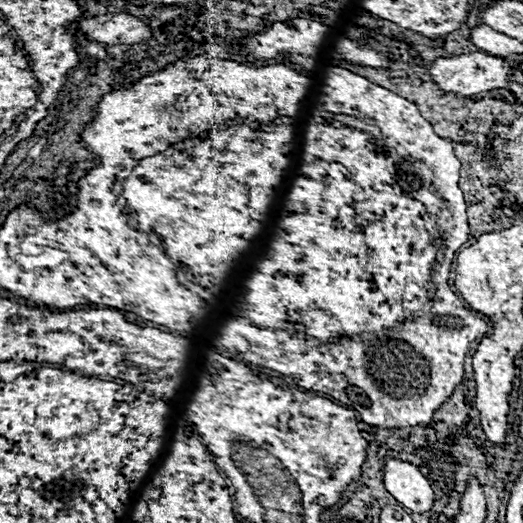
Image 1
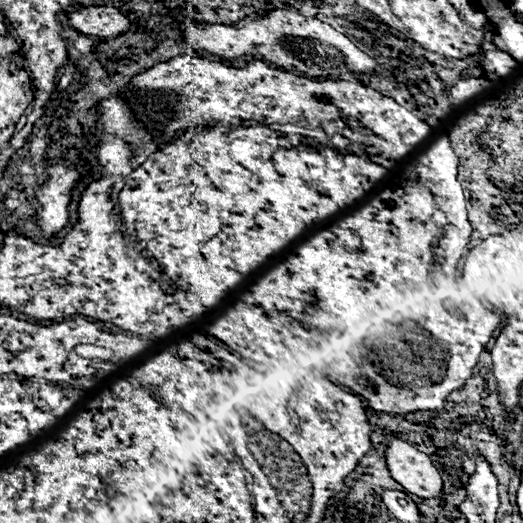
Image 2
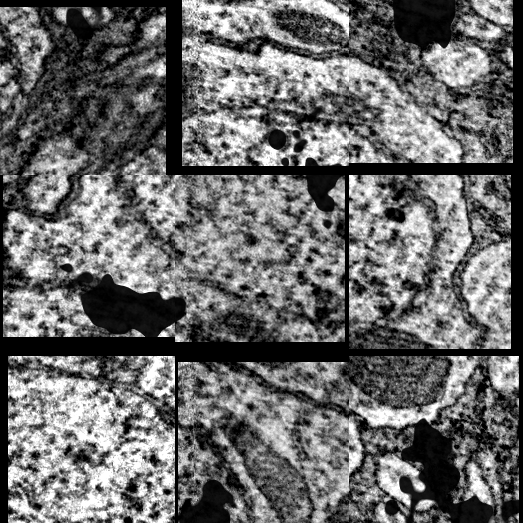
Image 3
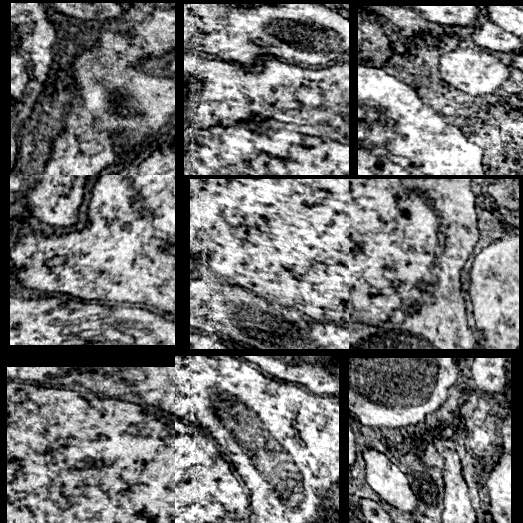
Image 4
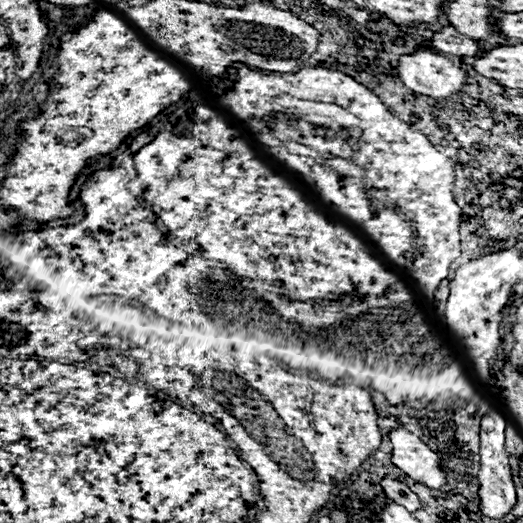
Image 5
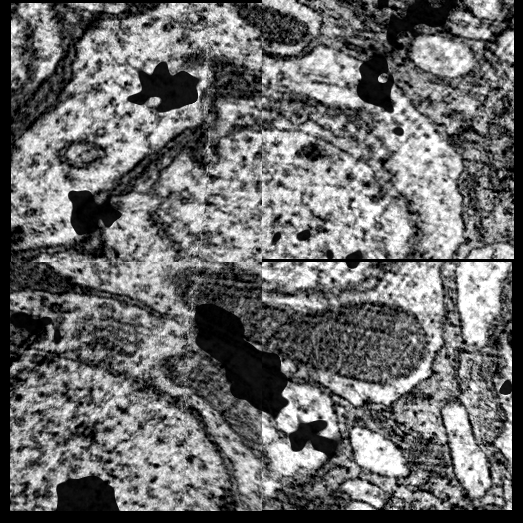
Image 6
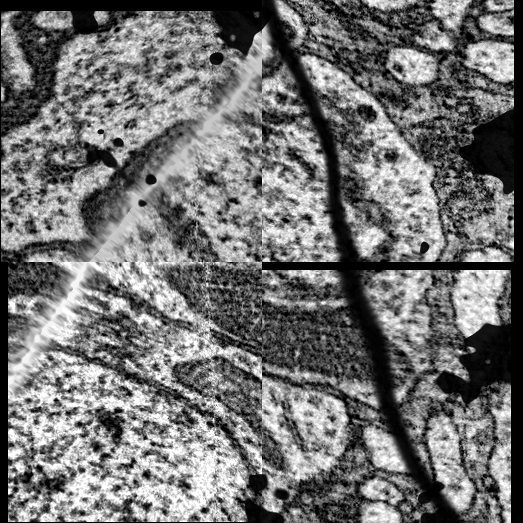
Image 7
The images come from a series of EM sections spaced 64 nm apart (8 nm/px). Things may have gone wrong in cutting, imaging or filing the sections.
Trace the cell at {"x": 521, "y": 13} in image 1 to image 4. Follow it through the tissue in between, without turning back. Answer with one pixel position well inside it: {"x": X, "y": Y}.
{"x": 512, "y": 12}

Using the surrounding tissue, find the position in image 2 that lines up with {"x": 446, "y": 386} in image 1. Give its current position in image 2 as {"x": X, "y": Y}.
{"x": 462, "y": 378}

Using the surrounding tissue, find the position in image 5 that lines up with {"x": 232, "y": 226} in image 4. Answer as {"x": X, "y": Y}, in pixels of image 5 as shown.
{"x": 225, "y": 210}

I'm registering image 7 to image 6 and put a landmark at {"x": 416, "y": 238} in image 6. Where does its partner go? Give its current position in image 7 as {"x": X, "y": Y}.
{"x": 395, "y": 246}

